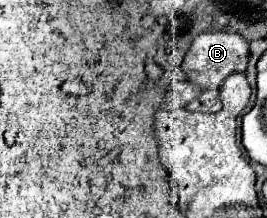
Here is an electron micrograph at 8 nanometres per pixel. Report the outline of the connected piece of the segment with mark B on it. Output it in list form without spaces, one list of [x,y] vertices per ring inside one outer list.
[[[206,32],[194,38],[182,70],[186,72],[188,80],[198,84],[198,88],[202,90],[202,102],[204,104],[196,104],[194,110],[202,110],[202,112],[218,112],[222,108],[220,102],[220,88],[226,80],[226,76],[234,74],[234,72],[246,72],[246,64],[248,64],[250,52],[248,52],[248,42],[244,36],[240,34],[230,34],[230,32]]]

